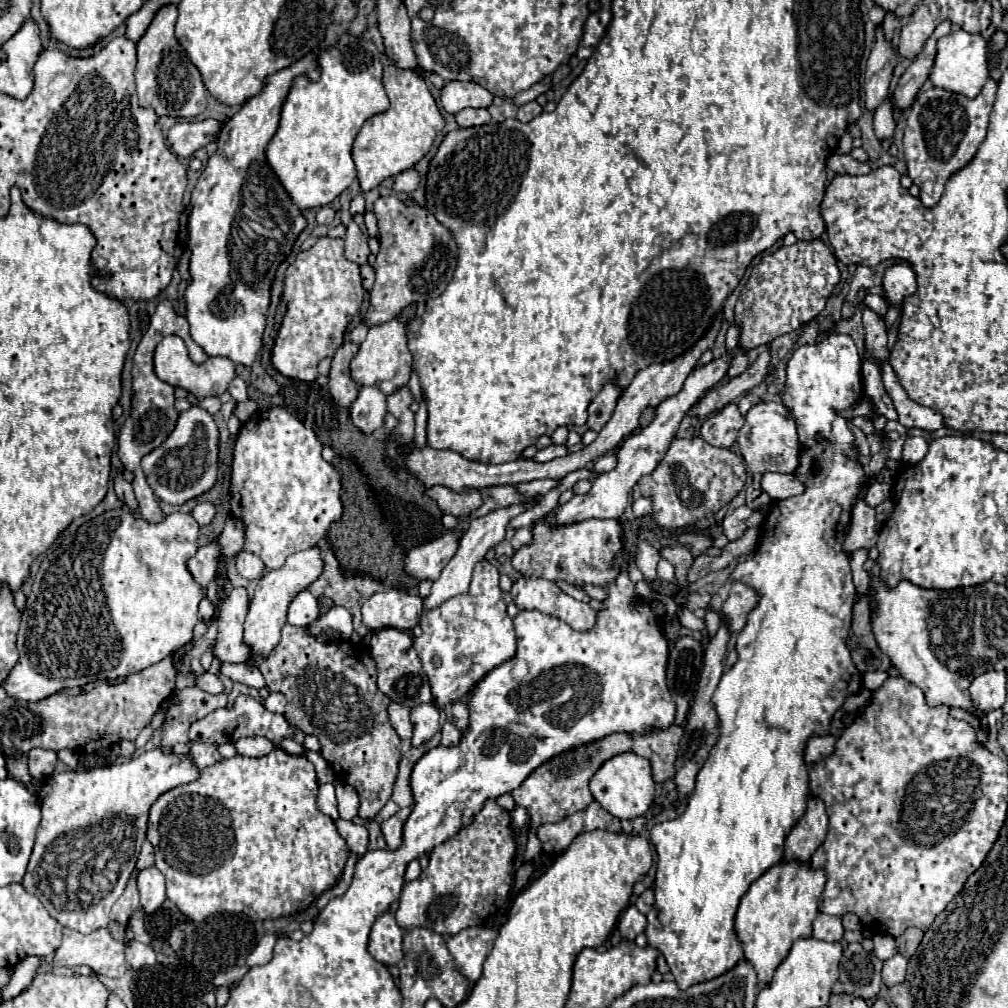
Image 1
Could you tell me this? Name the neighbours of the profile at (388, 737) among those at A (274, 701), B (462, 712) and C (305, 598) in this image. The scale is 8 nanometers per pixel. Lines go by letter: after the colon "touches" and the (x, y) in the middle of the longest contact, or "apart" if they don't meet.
A: touches (283, 696)
B: apart
C: touches (297, 625)

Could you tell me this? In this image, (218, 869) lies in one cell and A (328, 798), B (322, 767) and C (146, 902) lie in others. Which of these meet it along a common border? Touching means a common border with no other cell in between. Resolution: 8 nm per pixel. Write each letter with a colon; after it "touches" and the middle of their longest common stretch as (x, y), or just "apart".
A: touches (318, 806)
B: touches (313, 766)
C: touches (165, 879)

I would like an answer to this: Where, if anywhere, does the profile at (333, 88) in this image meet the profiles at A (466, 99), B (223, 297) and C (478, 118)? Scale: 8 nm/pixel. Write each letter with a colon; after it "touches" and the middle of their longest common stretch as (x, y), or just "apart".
A: apart
B: touches (277, 129)
C: apart

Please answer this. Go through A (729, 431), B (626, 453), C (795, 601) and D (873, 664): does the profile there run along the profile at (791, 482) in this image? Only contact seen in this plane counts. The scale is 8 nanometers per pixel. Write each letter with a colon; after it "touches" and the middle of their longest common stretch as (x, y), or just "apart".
A: apart
B: apart
C: touches (793, 495)
D: apart

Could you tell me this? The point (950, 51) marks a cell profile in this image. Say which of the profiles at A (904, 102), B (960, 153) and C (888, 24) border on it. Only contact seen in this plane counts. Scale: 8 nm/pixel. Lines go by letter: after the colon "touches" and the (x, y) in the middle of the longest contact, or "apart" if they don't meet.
A: touches (936, 50)
B: touches (961, 93)
C: apart

